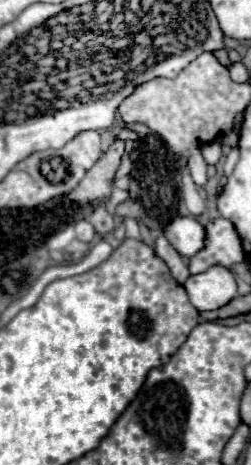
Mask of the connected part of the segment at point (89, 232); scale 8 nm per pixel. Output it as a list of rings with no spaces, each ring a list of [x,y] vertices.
[[[77,221],[75,229],[77,229],[77,239],[79,241],[85,241],[85,243],[95,241],[95,227],[89,221]]]

